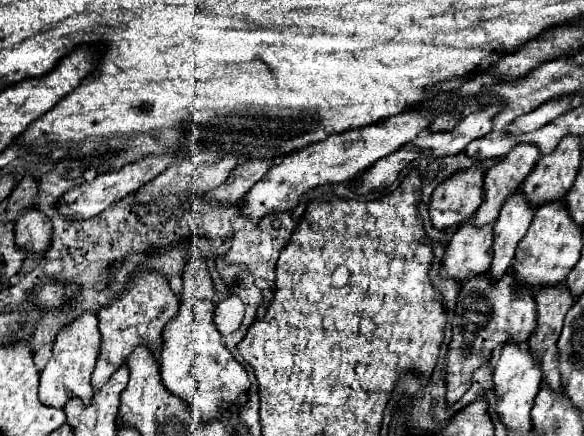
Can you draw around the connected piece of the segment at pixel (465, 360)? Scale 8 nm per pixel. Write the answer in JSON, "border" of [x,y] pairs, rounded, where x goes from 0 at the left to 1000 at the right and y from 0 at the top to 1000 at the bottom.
{"border":[[[834,628],[810,633],[800,642],[796,656],[789,656],[779,725],[772,734],[776,775],[765,807],[765,835],[762,835],[762,876],[765,876],[765,904],[762,922],[765,931],[776,931],[783,917],[793,913],[800,890],[807,885],[810,853],[827,839],[834,826],[844,821],[848,803],[861,798],[861,789],[896,789],[906,780],[909,761],[916,761],[916,688],[906,661],[885,656],[882,661],[882,633],[865,628],[858,642],[844,651]]]}

